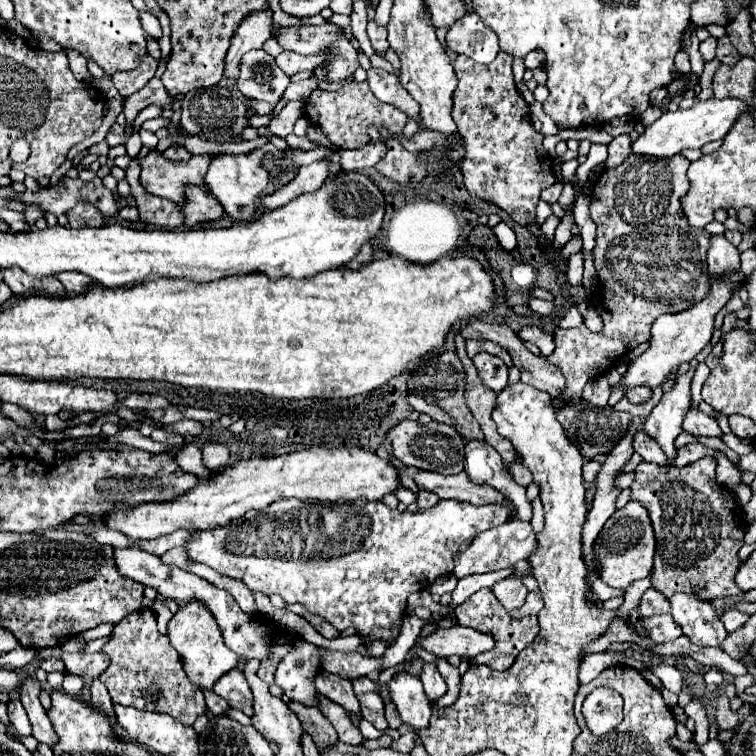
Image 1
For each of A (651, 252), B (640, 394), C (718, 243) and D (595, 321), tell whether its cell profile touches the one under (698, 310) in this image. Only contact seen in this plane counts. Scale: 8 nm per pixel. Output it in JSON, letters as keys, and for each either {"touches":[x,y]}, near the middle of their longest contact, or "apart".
{"A":{"touches":[680,311]},"B":{"touches":[638,385]},"C":{"touches":[724,274]},"D":"apart"}

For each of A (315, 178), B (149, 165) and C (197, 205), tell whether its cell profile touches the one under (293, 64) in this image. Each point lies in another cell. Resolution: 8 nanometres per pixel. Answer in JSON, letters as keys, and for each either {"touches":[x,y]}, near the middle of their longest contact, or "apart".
{"A":"apart","B":"apart","C":"apart"}

